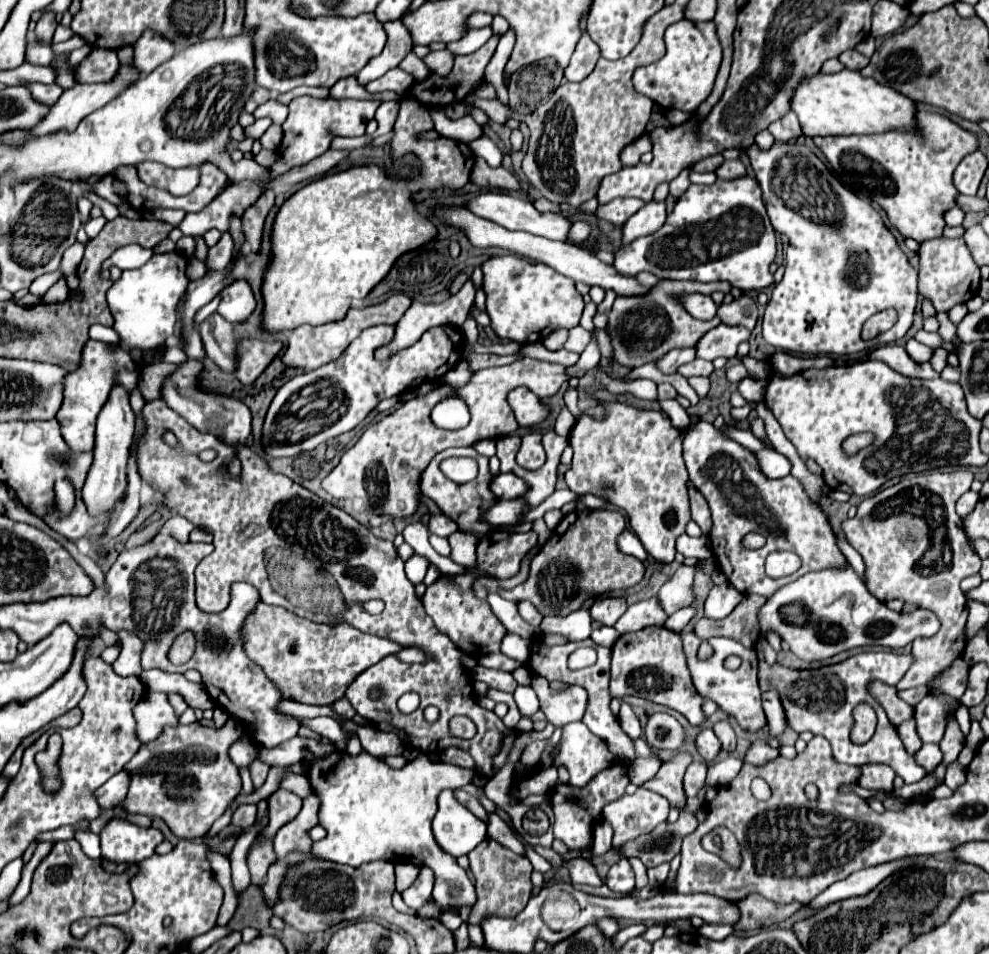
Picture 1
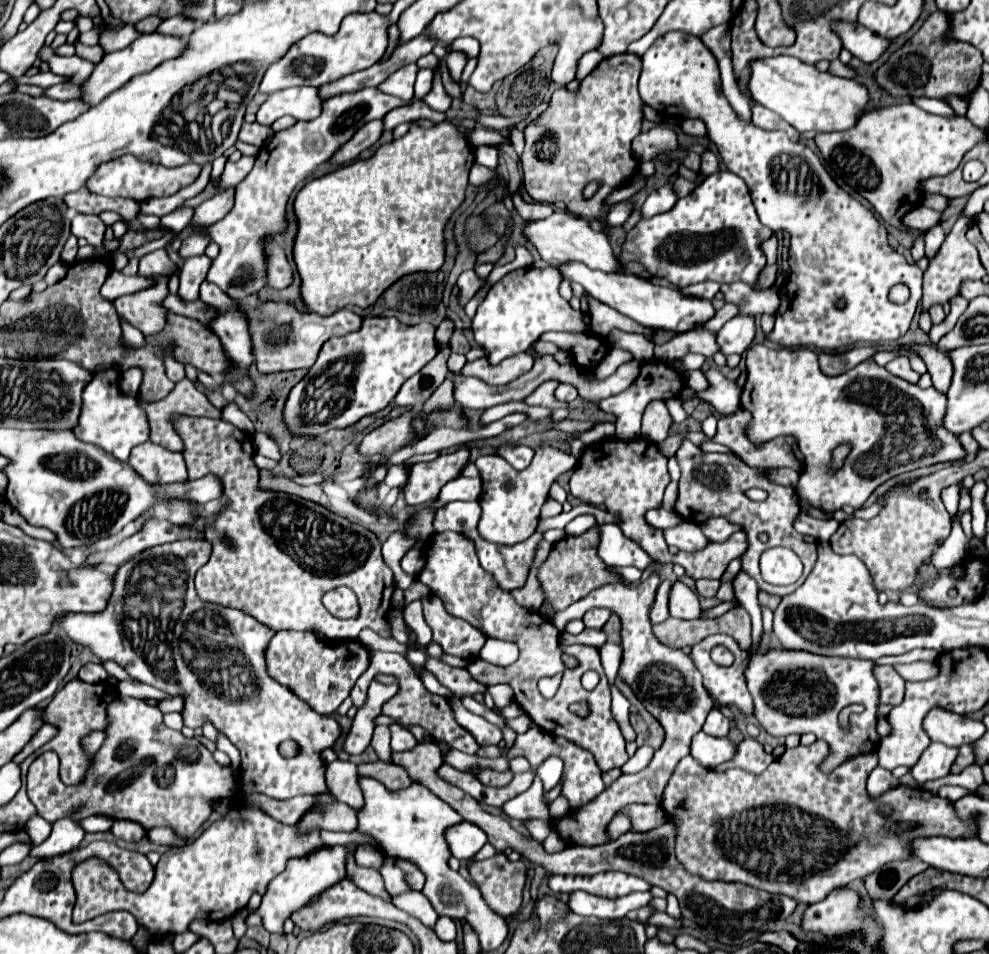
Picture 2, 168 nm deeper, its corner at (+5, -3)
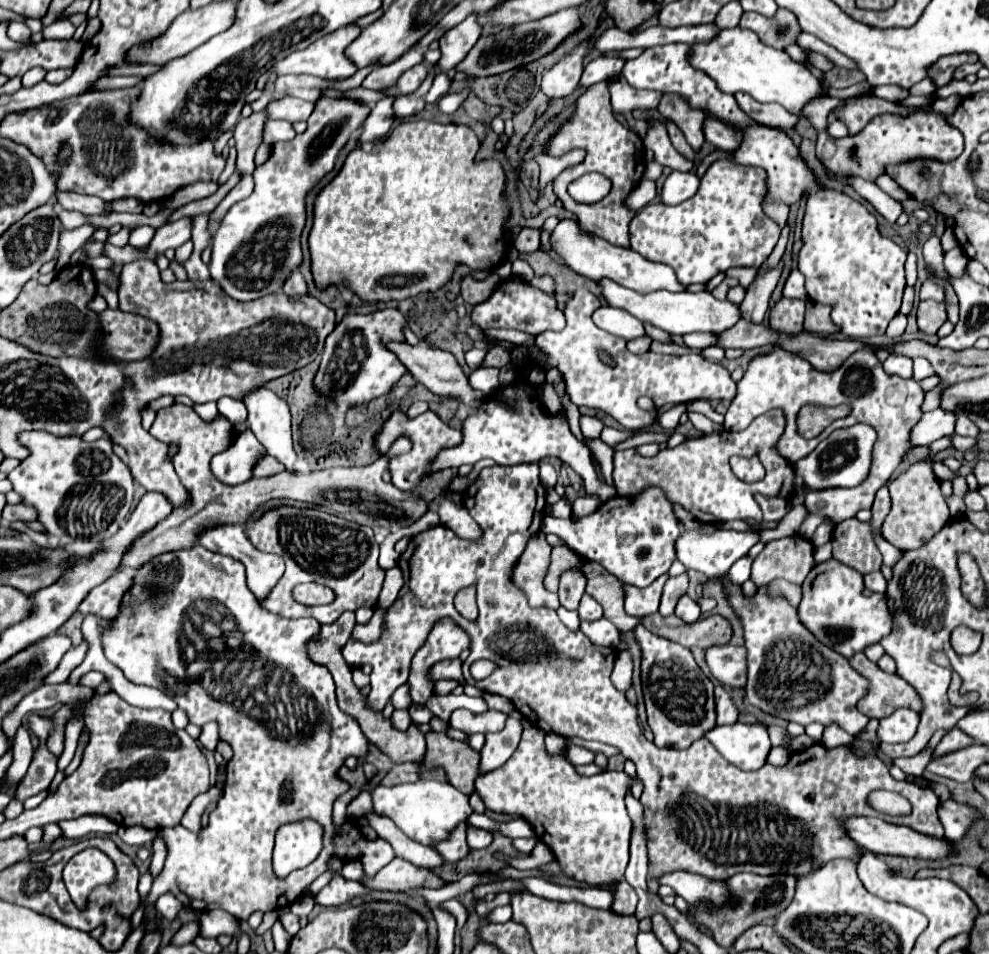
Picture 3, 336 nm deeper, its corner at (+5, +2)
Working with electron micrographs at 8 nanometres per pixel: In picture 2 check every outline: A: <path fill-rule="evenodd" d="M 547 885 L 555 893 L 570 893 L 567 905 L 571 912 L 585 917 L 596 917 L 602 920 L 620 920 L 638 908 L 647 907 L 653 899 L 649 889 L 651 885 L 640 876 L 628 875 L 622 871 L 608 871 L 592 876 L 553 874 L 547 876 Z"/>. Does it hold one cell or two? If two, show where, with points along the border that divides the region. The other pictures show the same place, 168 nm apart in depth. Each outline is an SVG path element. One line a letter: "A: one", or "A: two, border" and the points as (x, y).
A: two, border (648, 891), (637, 890), (614, 898), (603, 897), (584, 890), (575, 890), (570, 893)

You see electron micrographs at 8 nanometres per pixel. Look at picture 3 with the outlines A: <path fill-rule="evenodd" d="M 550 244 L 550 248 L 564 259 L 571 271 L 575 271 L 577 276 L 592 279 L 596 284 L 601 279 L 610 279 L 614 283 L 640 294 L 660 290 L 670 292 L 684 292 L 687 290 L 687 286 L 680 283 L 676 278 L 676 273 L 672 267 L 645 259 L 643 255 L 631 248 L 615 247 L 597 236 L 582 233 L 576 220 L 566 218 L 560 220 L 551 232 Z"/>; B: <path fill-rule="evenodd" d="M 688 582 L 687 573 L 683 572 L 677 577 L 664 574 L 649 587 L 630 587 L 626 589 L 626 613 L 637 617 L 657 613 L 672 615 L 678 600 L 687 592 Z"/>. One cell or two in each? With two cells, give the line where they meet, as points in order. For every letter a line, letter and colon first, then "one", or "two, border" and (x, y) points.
A: one
B: two, border (669, 577), (662, 587), (658, 612)

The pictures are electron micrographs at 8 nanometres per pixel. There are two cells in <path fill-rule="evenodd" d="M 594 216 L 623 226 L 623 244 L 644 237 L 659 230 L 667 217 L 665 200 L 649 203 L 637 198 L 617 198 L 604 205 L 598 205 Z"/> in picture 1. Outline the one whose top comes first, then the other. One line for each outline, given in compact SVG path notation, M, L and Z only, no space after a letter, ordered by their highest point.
M617 198L604 205L598 205L595 209L594 216L611 222L616 227L624 226L632 215L635 215L645 202L637 198Z
M652 200L645 202L635 215L624 223L623 226L623 244L644 237L659 230L665 223L667 217L667 205L665 200Z

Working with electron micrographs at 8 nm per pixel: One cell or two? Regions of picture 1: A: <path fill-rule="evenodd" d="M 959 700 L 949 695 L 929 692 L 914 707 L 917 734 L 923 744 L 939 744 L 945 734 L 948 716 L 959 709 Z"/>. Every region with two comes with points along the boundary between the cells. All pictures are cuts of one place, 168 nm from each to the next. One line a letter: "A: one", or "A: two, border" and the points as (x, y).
A: one

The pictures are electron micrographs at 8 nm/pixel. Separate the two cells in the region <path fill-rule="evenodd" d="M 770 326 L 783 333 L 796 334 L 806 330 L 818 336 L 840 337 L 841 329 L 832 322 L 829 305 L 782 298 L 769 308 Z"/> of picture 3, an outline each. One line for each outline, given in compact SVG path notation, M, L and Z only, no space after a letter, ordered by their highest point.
M782 298L769 308L770 326L783 333L796 334L804 330L806 301Z
M806 301L804 330L818 336L840 337L841 329L832 322L831 310L832 307L829 305Z

